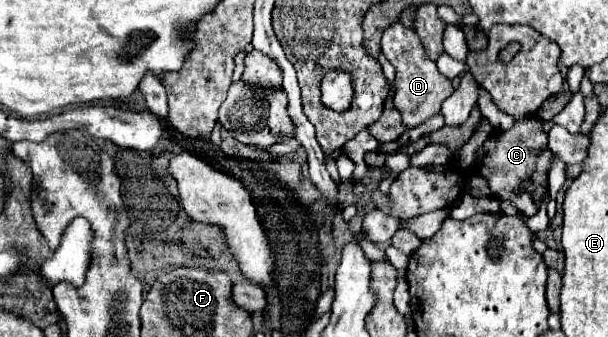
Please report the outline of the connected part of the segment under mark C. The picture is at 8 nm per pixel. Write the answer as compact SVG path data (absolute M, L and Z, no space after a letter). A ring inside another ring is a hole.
M524 117L524 119L518 119L514 121L514 125L506 131L498 131L498 139L492 135L486 139L486 143L476 151L478 155L482 155L484 159L484 153L486 153L486 181L488 181L488 187L492 191L492 195L496 199L502 199L502 201L510 201L512 205L516 205L524 215L534 215L538 213L538 205L534 201L534 193L530 189L524 189L526 183L536 183L536 185L548 185L548 169L550 169L550 163L552 163L552 151L548 149L548 133L542 129L544 121L538 119L538 117Z

